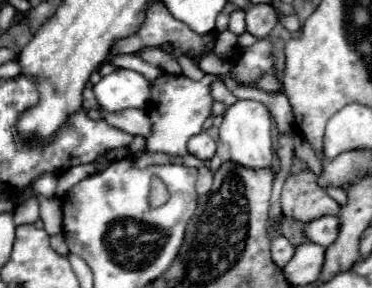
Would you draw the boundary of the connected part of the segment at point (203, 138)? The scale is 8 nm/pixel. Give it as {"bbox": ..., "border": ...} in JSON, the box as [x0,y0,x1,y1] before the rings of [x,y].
{"bbox":[187,133,217,161],"border":[[[199,133],[199,135],[189,139],[187,149],[189,149],[191,155],[195,155],[195,157],[199,157],[203,161],[209,161],[215,155],[215,151],[217,151],[217,141],[209,133]]]}

